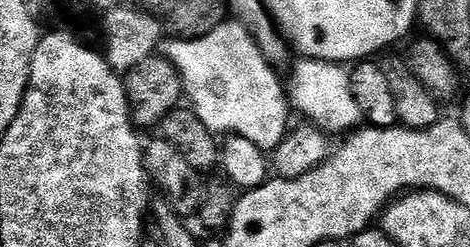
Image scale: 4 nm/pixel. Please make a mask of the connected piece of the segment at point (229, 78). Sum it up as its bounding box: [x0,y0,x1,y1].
[162,19,291,152]

